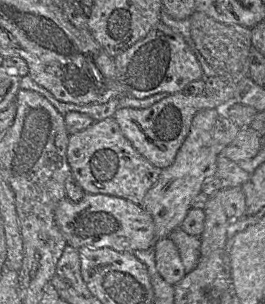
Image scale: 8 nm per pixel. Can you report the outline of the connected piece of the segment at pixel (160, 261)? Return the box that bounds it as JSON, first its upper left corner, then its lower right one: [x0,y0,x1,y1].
[152,236,186,285]

